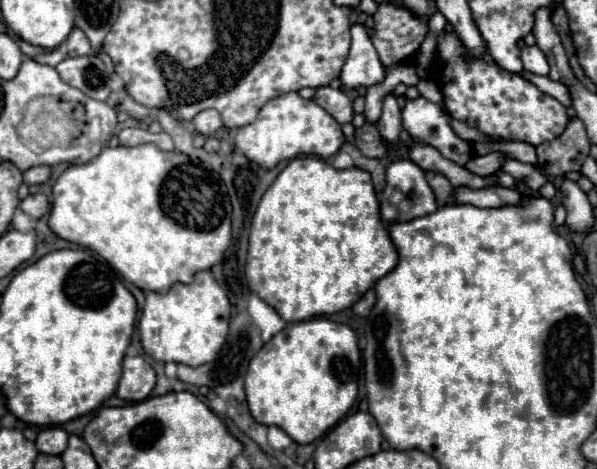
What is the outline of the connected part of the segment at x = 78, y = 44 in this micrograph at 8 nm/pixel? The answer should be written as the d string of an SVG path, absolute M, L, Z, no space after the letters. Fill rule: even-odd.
M74 27L72 33L68 35L66 47L68 47L68 55L70 57L74 57L74 55L92 55L90 41L88 41L88 37L78 27Z

